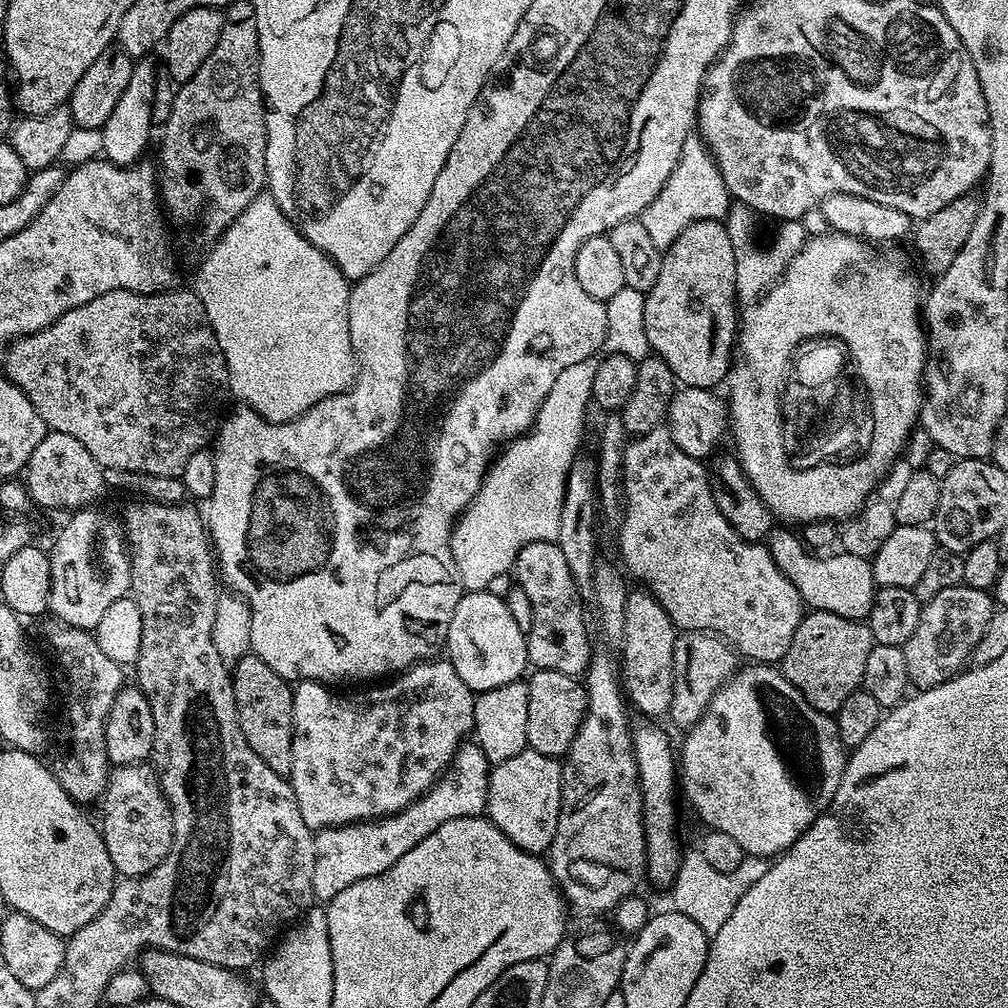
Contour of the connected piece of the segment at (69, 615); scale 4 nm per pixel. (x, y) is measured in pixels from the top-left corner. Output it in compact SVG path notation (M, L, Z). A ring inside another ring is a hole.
M89 506L73 511L72 516L64 524L64 529L56 536L56 541L50 547L50 598L48 612L56 615L61 625L70 628L87 628L94 630L98 626L102 614L118 598L129 595L132 586L132 557L130 545L121 521L99 512L99 507Z

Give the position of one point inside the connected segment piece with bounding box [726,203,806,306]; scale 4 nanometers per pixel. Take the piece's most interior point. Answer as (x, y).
(756, 269)

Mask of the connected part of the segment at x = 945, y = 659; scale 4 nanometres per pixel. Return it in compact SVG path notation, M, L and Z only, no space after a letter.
M966 583L950 586L950 590L942 590L942 594L934 594L934 598L923 601L918 626L914 626L914 634L910 634L908 641L902 645L909 685L923 690L959 676L969 663L974 646L978 646L978 638L982 638L993 611L993 593L971 588Z

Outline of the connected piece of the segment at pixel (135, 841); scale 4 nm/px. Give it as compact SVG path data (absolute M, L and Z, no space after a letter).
M147 763L113 767L108 773L103 804L102 835L117 873L121 877L144 876L160 865L172 845L172 811L155 771Z

